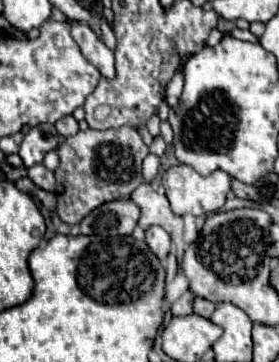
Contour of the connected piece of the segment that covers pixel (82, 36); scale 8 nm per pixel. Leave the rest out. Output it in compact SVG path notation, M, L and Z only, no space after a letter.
M69 20L71 24L71 36L81 48L81 54L107 78L113 76L115 66L113 66L113 50L105 46L105 42L95 34L95 30L89 24Z

